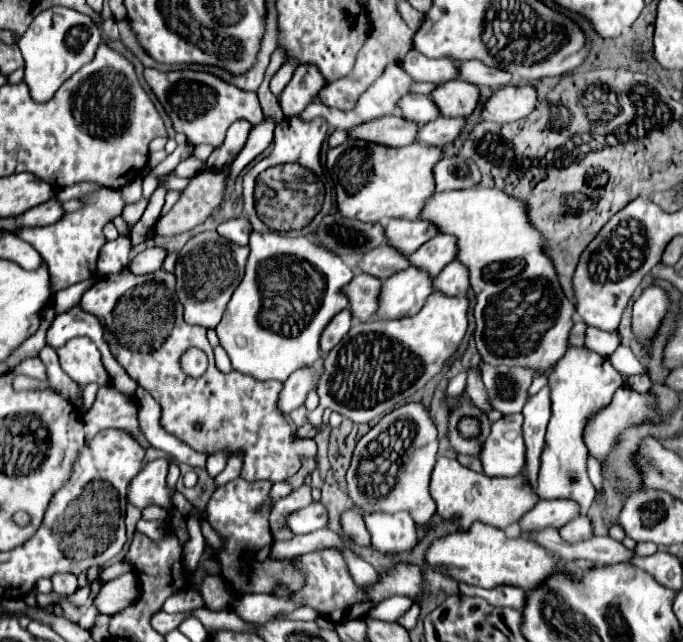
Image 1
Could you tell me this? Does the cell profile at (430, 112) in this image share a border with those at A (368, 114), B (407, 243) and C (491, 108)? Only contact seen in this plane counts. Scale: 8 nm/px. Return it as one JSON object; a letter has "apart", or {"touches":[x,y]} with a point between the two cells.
{"A":{"touches":[399,102]},"B":"apart","C":"apart"}

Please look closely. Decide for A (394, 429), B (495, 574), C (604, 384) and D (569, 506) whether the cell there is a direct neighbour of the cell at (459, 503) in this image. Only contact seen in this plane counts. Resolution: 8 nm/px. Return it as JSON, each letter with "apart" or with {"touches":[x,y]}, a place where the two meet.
{"A":{"touches":[428,486]},"B":{"touches":[490,525]},"C":{"touches":[536,493]},"D":{"touches":[525,513]}}

